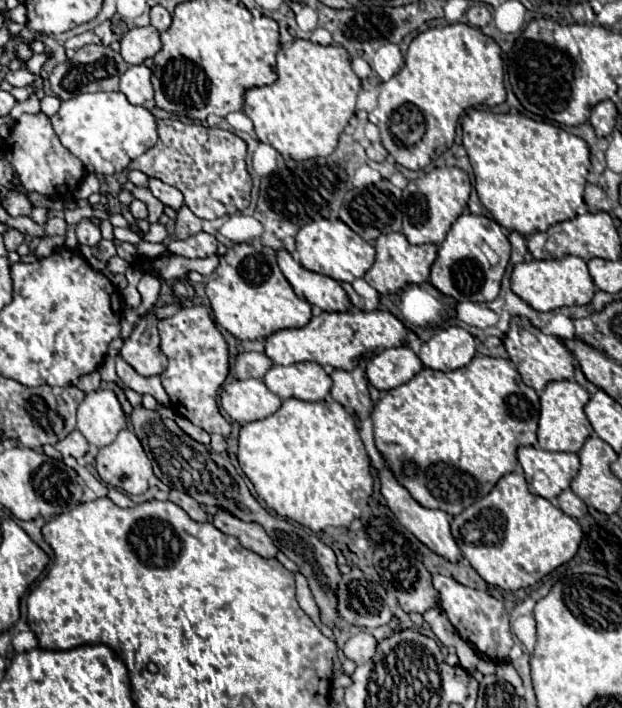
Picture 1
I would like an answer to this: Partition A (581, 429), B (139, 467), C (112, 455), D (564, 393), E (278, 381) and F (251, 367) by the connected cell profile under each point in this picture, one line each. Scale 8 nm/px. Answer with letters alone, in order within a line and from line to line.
A D
B C
E
F

